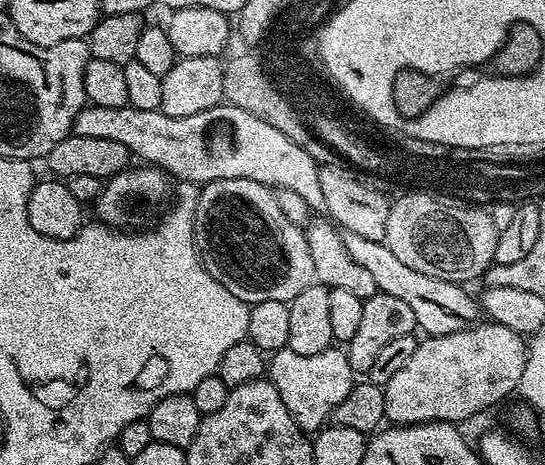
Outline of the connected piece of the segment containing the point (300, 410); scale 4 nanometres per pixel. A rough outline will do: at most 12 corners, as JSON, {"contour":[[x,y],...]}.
{"contour":[[278,349],[266,377],[309,435],[354,384],[347,352]]}

